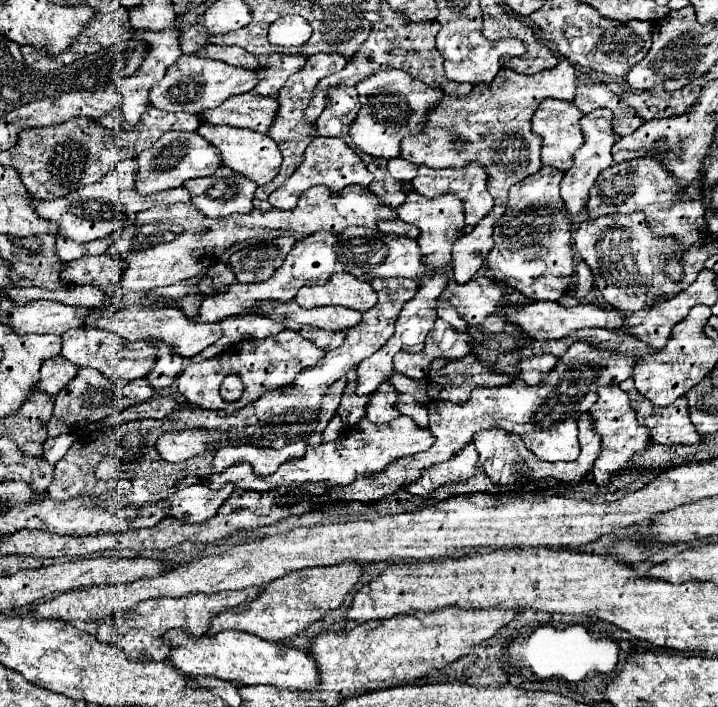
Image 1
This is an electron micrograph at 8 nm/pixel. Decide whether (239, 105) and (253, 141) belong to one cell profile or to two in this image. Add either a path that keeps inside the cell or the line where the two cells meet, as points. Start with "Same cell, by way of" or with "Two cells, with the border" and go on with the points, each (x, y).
Two cells, with the border (201, 123), (207, 122), (215, 125), (228, 125), (238, 128), (247, 128), (250, 130), (255, 130), (256, 132), (267, 134)

